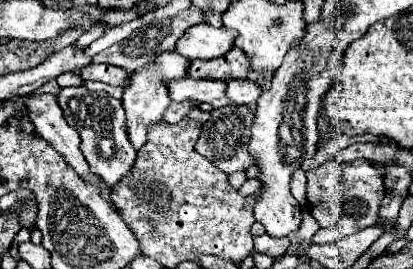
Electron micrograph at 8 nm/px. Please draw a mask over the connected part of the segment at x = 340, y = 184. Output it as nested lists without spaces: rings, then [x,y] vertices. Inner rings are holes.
[[[331,161],[306,172],[306,199],[310,214],[319,224],[319,231],[313,235],[313,243],[335,243],[347,235],[353,235],[367,227],[383,226],[384,232],[393,232],[395,222],[383,225],[379,218],[379,205],[383,201],[385,185],[383,177],[369,161],[353,161],[345,165],[335,165]]]

